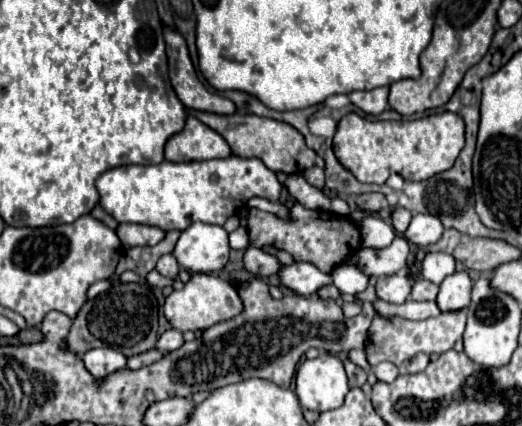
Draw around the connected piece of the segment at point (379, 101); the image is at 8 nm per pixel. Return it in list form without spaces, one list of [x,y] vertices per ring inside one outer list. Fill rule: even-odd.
[[[380,86],[374,90],[362,90],[362,92],[350,92],[348,98],[362,112],[378,116],[380,112],[388,108],[388,86]]]

